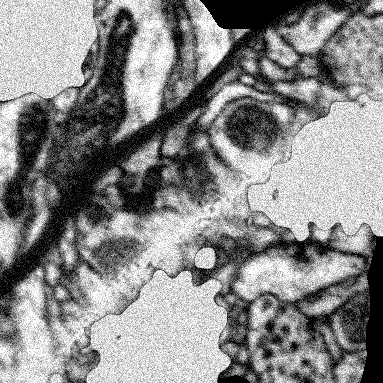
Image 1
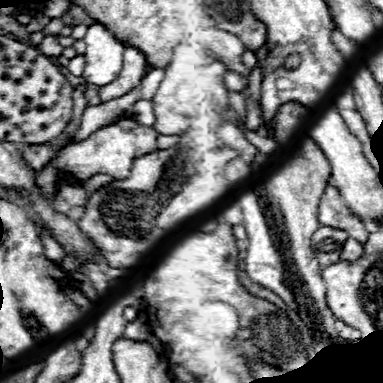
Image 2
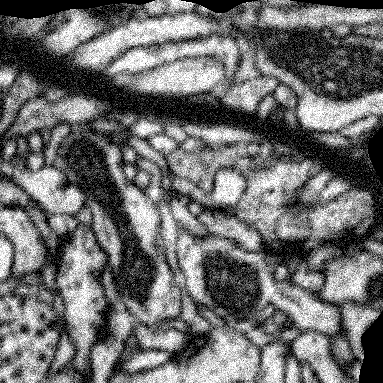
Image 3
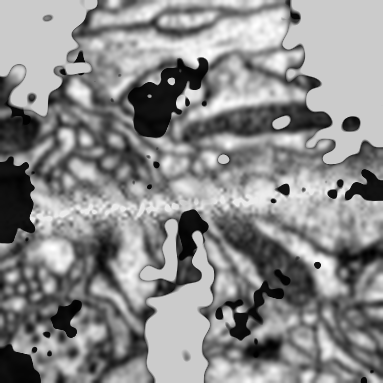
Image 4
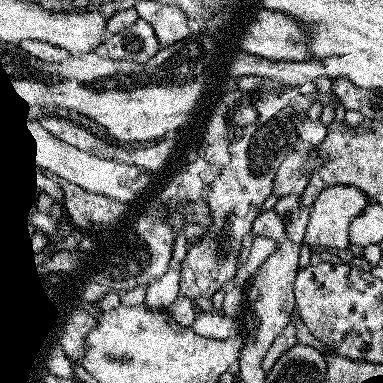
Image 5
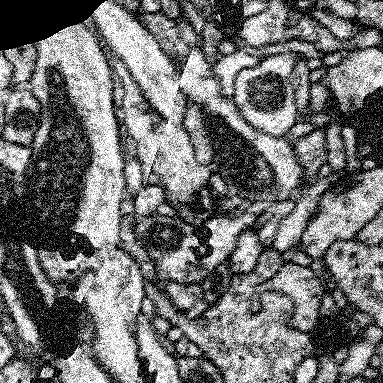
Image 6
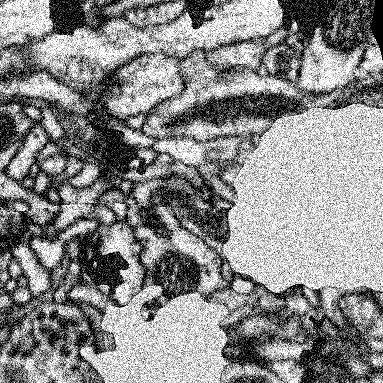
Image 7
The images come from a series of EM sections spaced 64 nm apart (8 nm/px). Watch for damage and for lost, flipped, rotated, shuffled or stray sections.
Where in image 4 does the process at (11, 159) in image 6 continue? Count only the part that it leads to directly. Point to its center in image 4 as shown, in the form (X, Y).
(282, 63)

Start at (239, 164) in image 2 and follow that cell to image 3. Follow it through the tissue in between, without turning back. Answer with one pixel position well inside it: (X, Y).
(163, 144)

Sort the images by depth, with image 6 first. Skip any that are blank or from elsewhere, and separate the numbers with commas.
6, 1, 5, 3, 2, 4, 7

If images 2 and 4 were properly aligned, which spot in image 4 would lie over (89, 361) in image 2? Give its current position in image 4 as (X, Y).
(376, 323)

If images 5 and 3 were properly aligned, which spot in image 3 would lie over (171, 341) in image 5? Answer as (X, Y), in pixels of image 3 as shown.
(189, 371)

